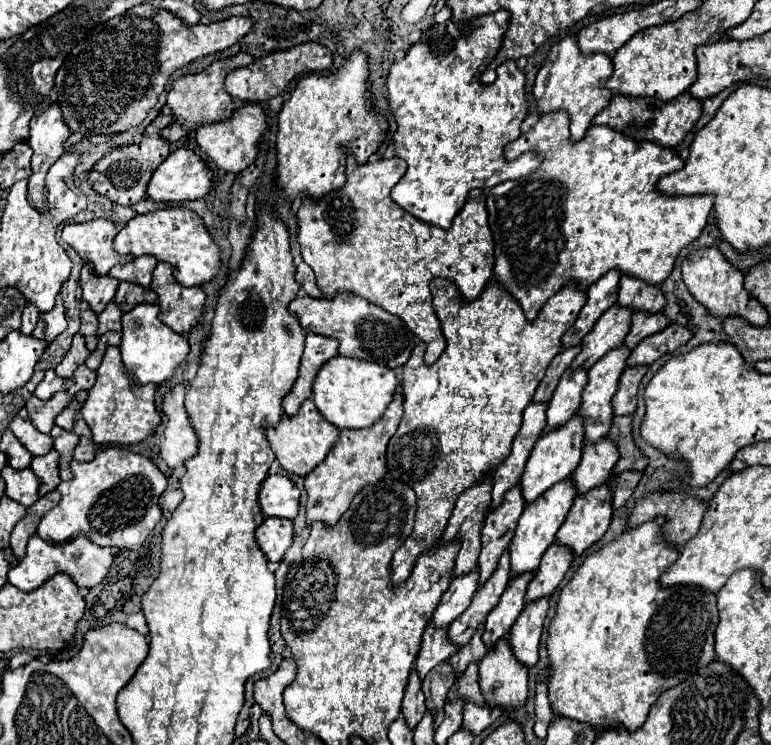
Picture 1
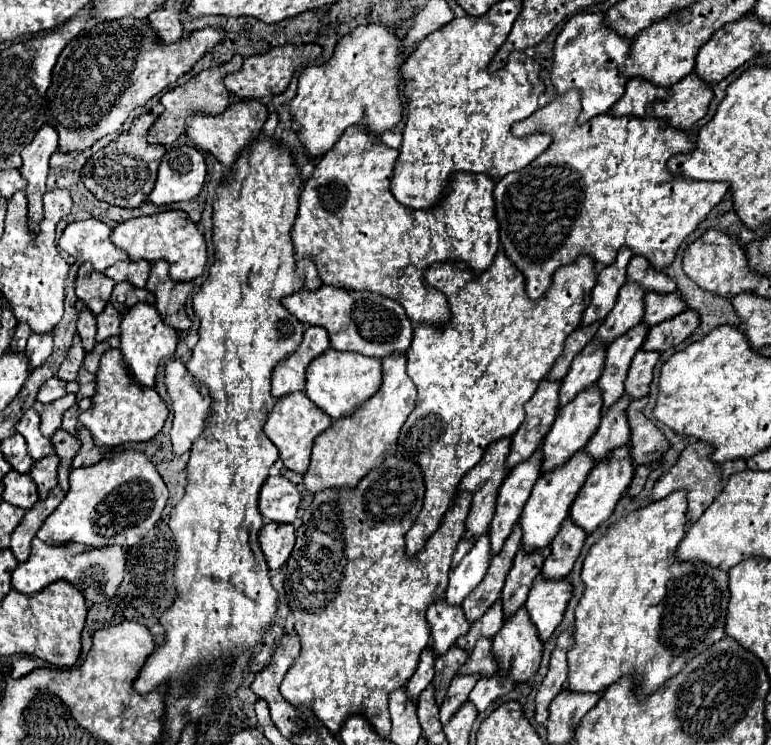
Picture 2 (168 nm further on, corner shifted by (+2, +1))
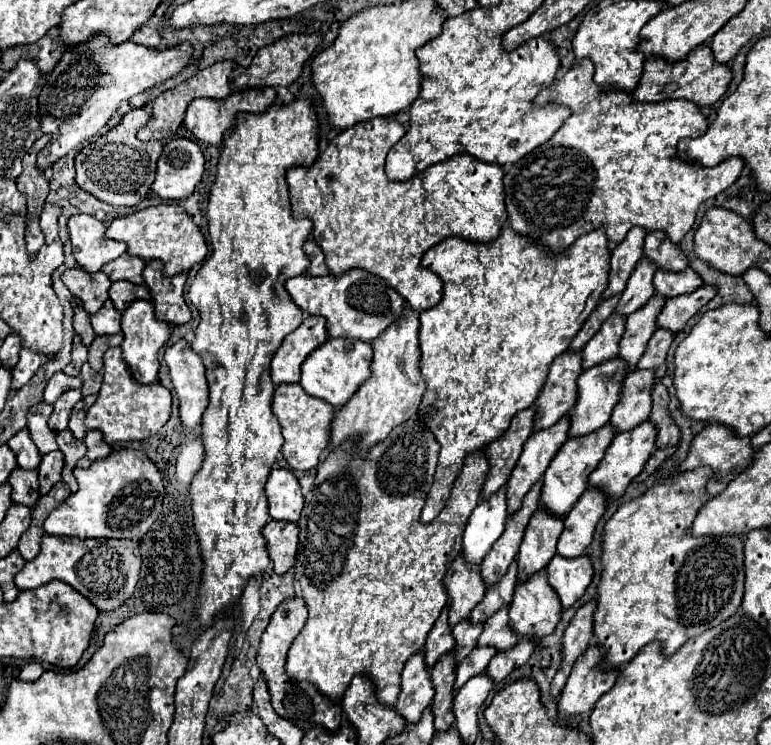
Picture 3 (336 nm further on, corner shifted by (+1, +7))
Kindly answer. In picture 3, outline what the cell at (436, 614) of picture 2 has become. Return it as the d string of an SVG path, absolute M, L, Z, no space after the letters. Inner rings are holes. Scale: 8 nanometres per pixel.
M458 557L446 577L442 579L442 585L448 593L448 623L454 627L460 621L466 621L472 613L472 609L482 601L486 587L482 587L480 569L476 567L470 571L466 563L462 563L462 557Z

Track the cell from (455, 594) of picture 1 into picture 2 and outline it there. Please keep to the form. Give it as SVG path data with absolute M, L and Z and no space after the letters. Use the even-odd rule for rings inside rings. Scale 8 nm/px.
M483 533L481 537L461 539L457 545L457 551L453 553L445 601L451 605L461 605L463 599L485 577L489 561L491 561L491 557L489 557L489 533Z

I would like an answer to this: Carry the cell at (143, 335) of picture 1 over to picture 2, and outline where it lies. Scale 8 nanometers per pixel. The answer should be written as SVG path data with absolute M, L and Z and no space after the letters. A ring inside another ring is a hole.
M137 303L121 321L121 353L123 361L133 373L133 379L141 387L153 387L155 385L155 373L161 363L161 359L175 353L177 347L177 331L161 321L161 315L153 305Z

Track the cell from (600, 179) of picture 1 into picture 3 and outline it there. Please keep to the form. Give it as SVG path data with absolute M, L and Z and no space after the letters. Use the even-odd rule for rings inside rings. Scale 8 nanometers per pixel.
M576 63L562 79L556 79L534 99L534 105L538 107L548 103L564 105L572 115L564 121L558 133L554 133L534 153L516 161L504 175L504 201L510 227L518 235L538 241L538 245L552 255L562 253L578 237L598 227L606 229L610 243L622 243L632 227L642 227L648 233L662 231L672 243L680 243L692 229L700 203L720 195L738 179L744 167L742 159L726 159L726 163L720 163L718 167L690 165L674 159L676 143L680 139L697 138L706 133L708 122L700 109L684 99L638 103L626 91L610 91L610 95L602 95L592 75L594 67L590 67L590 63Z

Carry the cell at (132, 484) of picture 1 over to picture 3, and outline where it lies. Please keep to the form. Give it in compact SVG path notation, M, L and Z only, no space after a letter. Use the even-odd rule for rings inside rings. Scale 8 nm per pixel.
M136 449L112 451L88 469L74 469L78 491L56 507L44 521L44 531L58 537L78 539L130 539L140 541L162 513L164 483L158 467L146 453Z

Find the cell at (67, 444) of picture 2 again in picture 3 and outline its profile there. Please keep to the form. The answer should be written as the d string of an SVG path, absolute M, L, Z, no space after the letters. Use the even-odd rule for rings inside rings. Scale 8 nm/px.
M68 429L56 433L56 441L58 441L60 451L64 453L64 471L62 471L62 481L64 481L64 483L70 487L70 491L74 493L74 491L78 489L78 485L76 485L76 479L74 479L72 471L74 471L74 467L76 467L76 461L82 459L82 457L86 455L86 445L84 445L82 441L74 439L74 435L72 435Z

